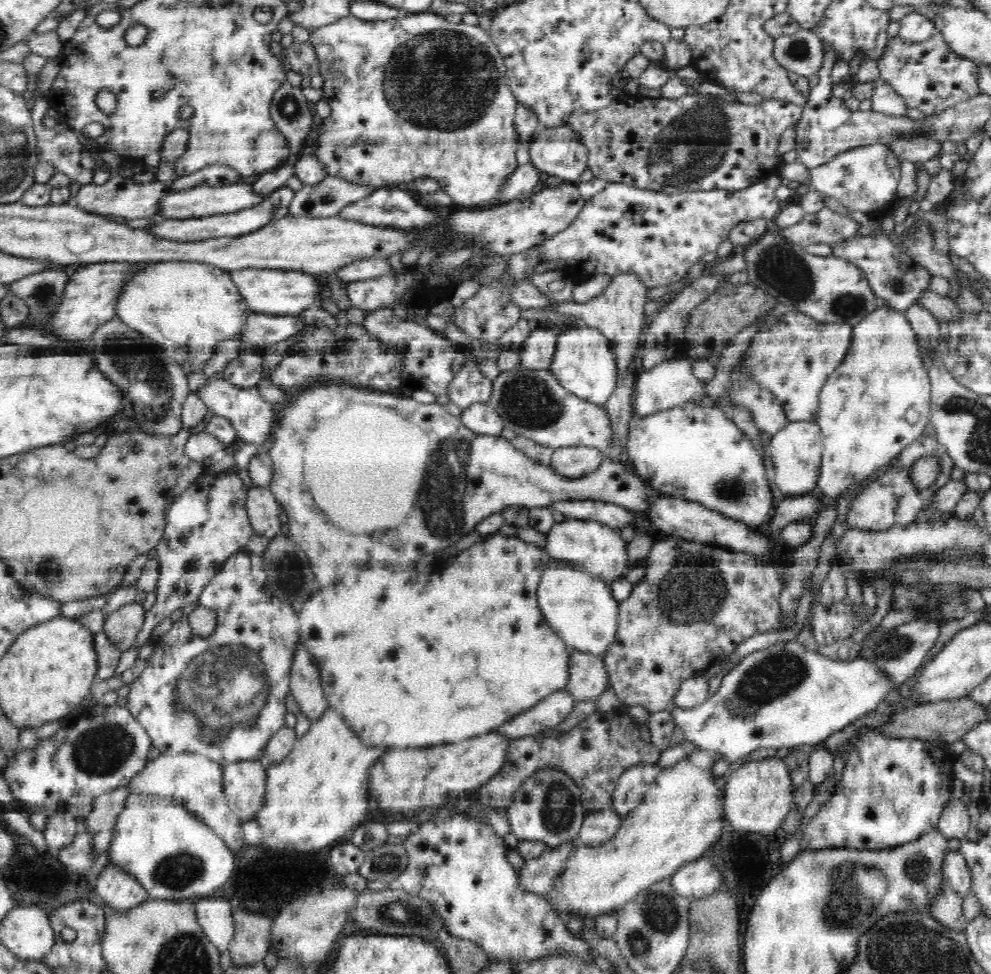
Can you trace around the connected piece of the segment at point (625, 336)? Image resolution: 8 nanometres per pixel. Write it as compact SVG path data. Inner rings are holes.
M622 272L612 276L608 286L590 301L577 303L576 301L554 301L544 312L558 312L567 316L575 316L583 321L583 324L600 330L612 342L612 350L615 353L617 378L624 376L628 368L632 366L632 360L640 351L639 342L642 339L642 328L646 320L644 304L648 300L649 288L644 281L633 272Z

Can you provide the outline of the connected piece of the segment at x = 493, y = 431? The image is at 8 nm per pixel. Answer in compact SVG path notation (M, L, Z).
M475 402L459 417L466 428L480 435L498 436L504 428L502 417L487 402Z

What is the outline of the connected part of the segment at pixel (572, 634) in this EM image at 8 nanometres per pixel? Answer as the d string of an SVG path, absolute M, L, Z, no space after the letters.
M552 559L540 579L537 601L548 625L572 650L604 655L615 644L619 604L610 584L602 579L572 566L570 562Z

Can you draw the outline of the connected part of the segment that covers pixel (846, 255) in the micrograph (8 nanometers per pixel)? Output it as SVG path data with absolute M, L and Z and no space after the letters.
M887 235L857 236L844 239L832 245L834 257L842 258L864 271L874 294L883 298L888 307L904 311L917 303L920 295L928 289L931 272L914 262L914 260L897 246L895 238Z

